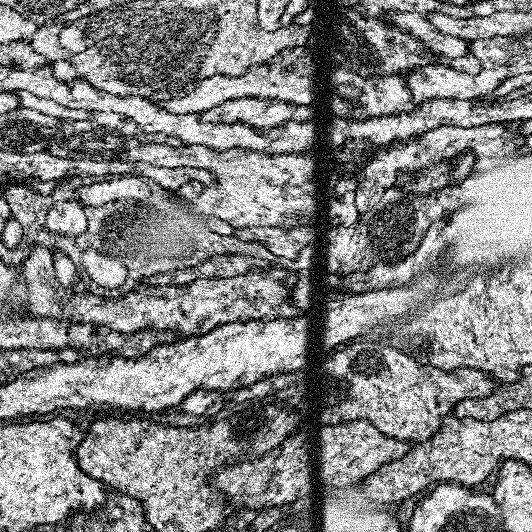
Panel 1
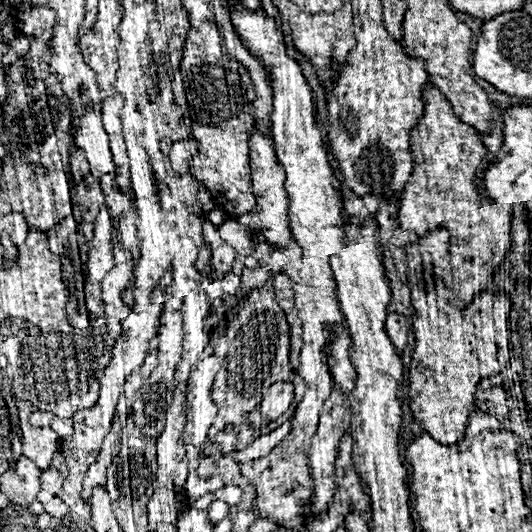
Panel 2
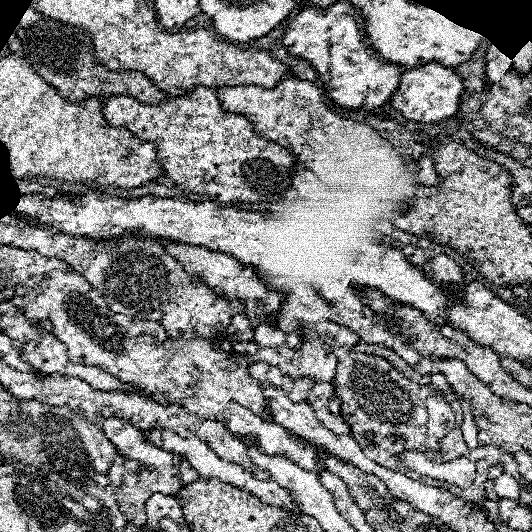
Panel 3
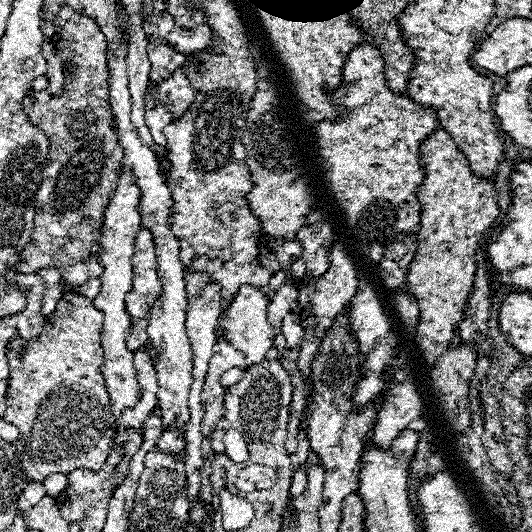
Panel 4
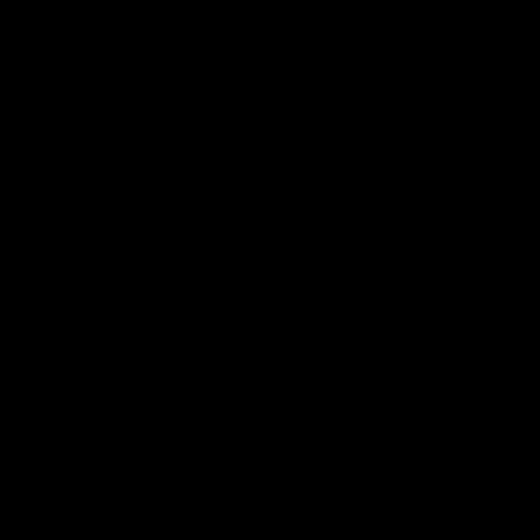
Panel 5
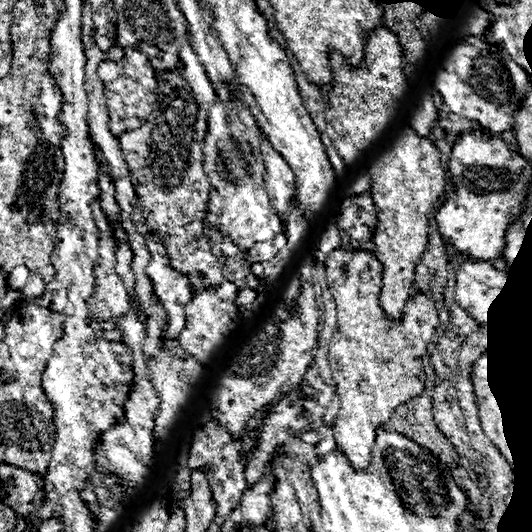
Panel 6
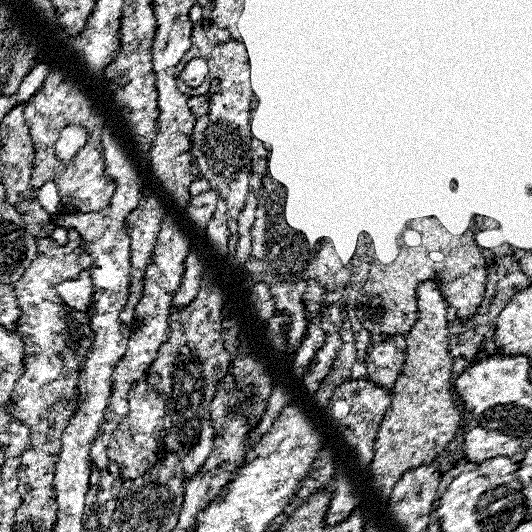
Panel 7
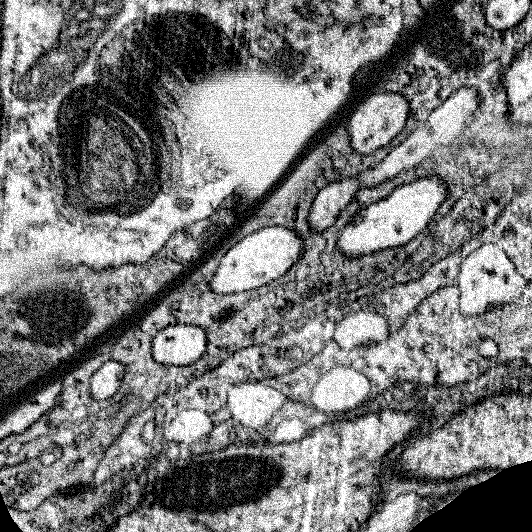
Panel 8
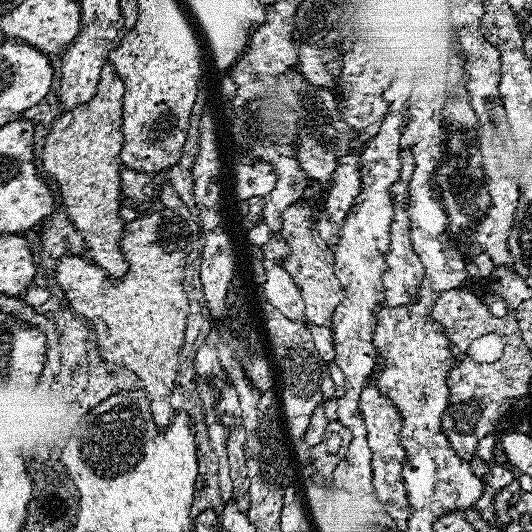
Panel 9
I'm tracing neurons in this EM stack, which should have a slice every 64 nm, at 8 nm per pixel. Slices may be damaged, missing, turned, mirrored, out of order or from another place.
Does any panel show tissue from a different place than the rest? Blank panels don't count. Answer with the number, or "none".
8

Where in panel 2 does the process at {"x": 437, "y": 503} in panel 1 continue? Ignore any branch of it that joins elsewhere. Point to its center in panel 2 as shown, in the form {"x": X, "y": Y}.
{"x": 517, "y": 56}

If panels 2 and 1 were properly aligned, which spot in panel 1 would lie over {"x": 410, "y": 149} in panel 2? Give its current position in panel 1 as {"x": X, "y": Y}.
{"x": 352, "y": 419}

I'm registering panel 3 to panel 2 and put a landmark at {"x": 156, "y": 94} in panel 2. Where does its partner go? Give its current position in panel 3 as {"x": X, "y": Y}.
{"x": 108, "y": 328}

